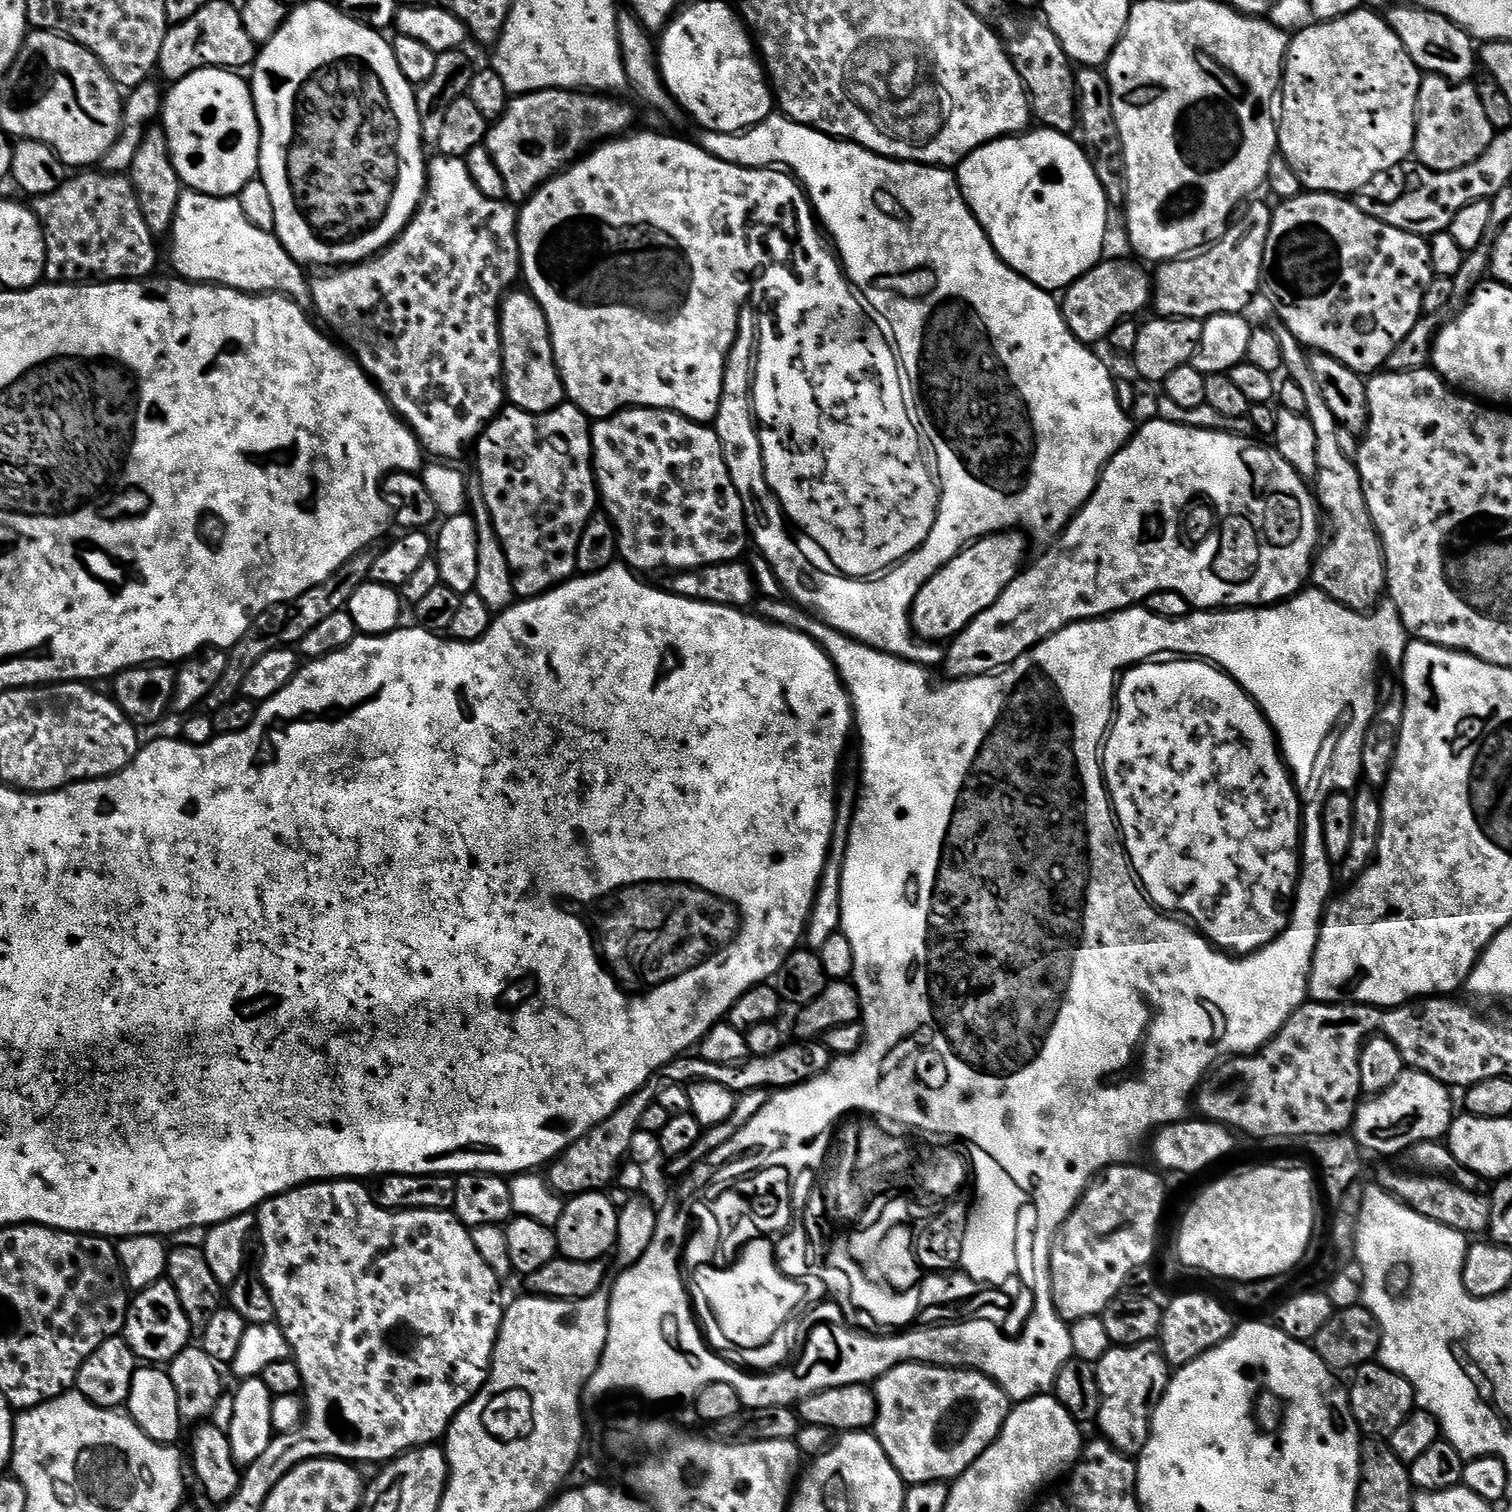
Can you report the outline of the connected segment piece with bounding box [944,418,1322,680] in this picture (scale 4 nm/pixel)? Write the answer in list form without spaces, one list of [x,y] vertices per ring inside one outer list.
[[[1157,418],[1151,420],[1141,428],[1139,425],[1133,431],[1128,443],[1119,448],[1105,464],[1100,471],[1100,480],[1096,484],[1094,494],[1081,506],[1076,517],[1049,547],[1053,548],[1033,568],[1025,567],[1020,575],[1014,578],[1014,582],[1006,586],[1006,590],[998,598],[998,602],[994,602],[994,606],[982,610],[978,618],[974,618],[958,635],[952,637],[947,645],[948,653],[944,656],[944,672],[948,680],[990,676],[993,672],[1009,668],[1014,661],[1022,658],[1022,654],[1026,654],[1036,644],[1042,643],[1068,624],[1078,624],[1081,620],[1098,620],[1111,616],[1114,612],[1123,612],[1125,608],[1143,605],[1148,596],[1158,590],[1174,590],[1182,594],[1182,598],[1186,598],[1188,605],[1196,610],[1239,610],[1271,606],[1291,600],[1309,583],[1312,562],[1322,544],[1322,532],[1320,536],[1322,513],[1309,481],[1300,476],[1290,466],[1290,462],[1286,462],[1286,458],[1279,456],[1275,447],[1263,448],[1262,445],[1255,444],[1255,439],[1214,429],[1191,428],[1188,425],[1178,425]]]

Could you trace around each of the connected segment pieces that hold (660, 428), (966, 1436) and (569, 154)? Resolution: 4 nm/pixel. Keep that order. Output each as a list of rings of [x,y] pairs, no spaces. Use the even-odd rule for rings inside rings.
[[[661,408],[623,409],[615,412],[613,416],[607,416],[605,420],[597,420],[592,424],[592,469],[596,472],[596,487],[599,499],[602,501],[608,515],[612,517],[616,527],[618,546],[620,547],[619,559],[637,573],[660,572],[663,568],[669,568],[667,571],[675,574],[686,570],[694,570],[695,568],[705,568],[711,564],[738,560],[745,555],[744,551],[746,551],[745,553],[749,551],[748,516],[744,513],[744,503],[730,478],[730,470],[726,466],[724,451],[715,427],[697,424],[694,420],[688,420],[684,416],[679,416],[676,412],[667,412]]]
[[[899,1364],[894,1366],[894,1370],[887,1372],[882,1379],[875,1381],[874,1391],[878,1402],[874,1434],[878,1438],[878,1442],[882,1442],[882,1450],[886,1450],[890,1462],[898,1470],[898,1474],[903,1478],[905,1485],[908,1486],[922,1482],[934,1482],[935,1480],[951,1482],[957,1476],[961,1476],[996,1441],[1010,1411],[1008,1395],[989,1376],[971,1368],[940,1368],[937,1364]]]
[[[547,88],[509,99],[508,109],[489,127],[486,137],[490,158],[506,182],[507,199],[513,205],[523,205],[540,185],[559,176],[593,146],[623,137],[633,127],[632,108],[620,99],[624,98],[567,88]]]

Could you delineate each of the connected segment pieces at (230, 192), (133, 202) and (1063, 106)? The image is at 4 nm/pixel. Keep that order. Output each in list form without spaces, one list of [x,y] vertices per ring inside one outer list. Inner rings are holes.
[[[200,68],[194,74],[190,74],[186,78],[175,81],[171,85],[172,89],[167,89],[164,98],[164,107],[162,109],[162,127],[164,133],[168,135],[168,145],[170,146],[170,154],[174,166],[180,175],[181,185],[187,186],[191,191],[201,192],[207,196],[227,196],[229,198],[239,197],[242,186],[246,186],[246,182],[257,179],[260,171],[260,123],[256,117],[256,104],[252,100],[252,90],[247,79],[244,80],[239,71],[229,70],[227,68]]]
[[[81,171],[58,190],[35,197],[34,211],[46,238],[47,283],[109,284],[115,280],[146,280],[155,273],[158,240],[142,218],[138,194],[127,175]]]
[[[1025,23],[1020,32],[1006,40],[1008,56],[1014,62],[1014,70],[1024,83],[1024,91],[1028,93],[1028,101],[1032,104],[1032,115],[1045,128],[1053,128],[1056,132],[1072,134],[1077,131],[1076,115],[1076,72],[1068,55],[1062,50],[1062,42],[1049,28],[1047,23]]]

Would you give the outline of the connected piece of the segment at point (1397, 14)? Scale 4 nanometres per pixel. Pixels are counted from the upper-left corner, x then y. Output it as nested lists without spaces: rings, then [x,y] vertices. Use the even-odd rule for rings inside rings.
[[[1400,4],[1392,9],[1389,7],[1386,19],[1390,30],[1398,34],[1402,46],[1406,46],[1406,54],[1410,54],[1421,73],[1441,76],[1456,84],[1471,81],[1478,72],[1478,48],[1472,37],[1454,22],[1450,22],[1450,18],[1408,4]]]

